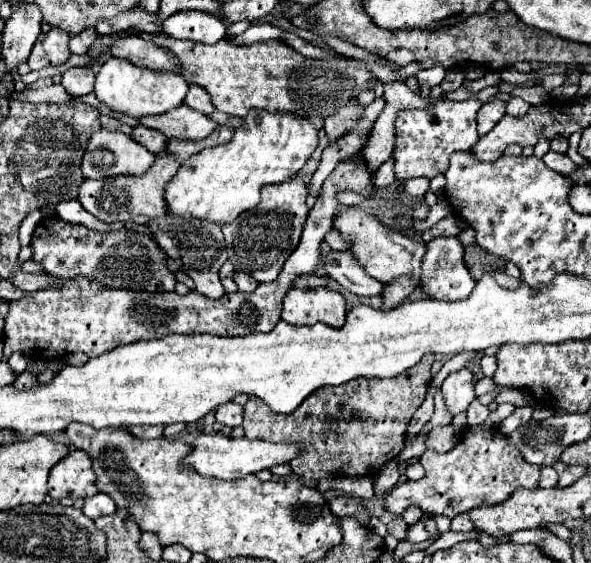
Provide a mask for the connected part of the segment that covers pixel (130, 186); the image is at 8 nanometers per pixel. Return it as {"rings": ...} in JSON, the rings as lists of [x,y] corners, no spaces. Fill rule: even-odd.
{"rings":[[[157,154],[155,162],[143,176],[113,176],[105,180],[83,180],[79,186],[77,200],[83,204],[87,212],[97,216],[103,222],[119,222],[119,212],[127,210],[131,214],[145,214],[149,218],[159,218],[167,214],[167,202],[165,202],[165,184],[171,180],[171,176],[177,172],[179,160],[169,154]]]}

